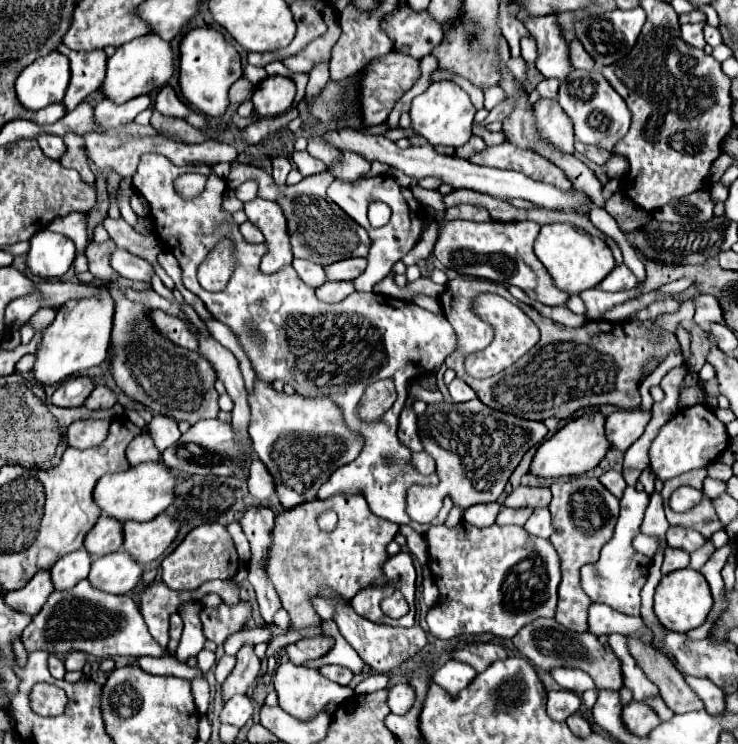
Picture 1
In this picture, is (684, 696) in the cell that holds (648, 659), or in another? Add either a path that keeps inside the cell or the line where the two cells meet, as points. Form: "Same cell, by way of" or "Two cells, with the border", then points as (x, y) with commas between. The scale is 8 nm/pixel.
Same cell, by way of (682, 698)

